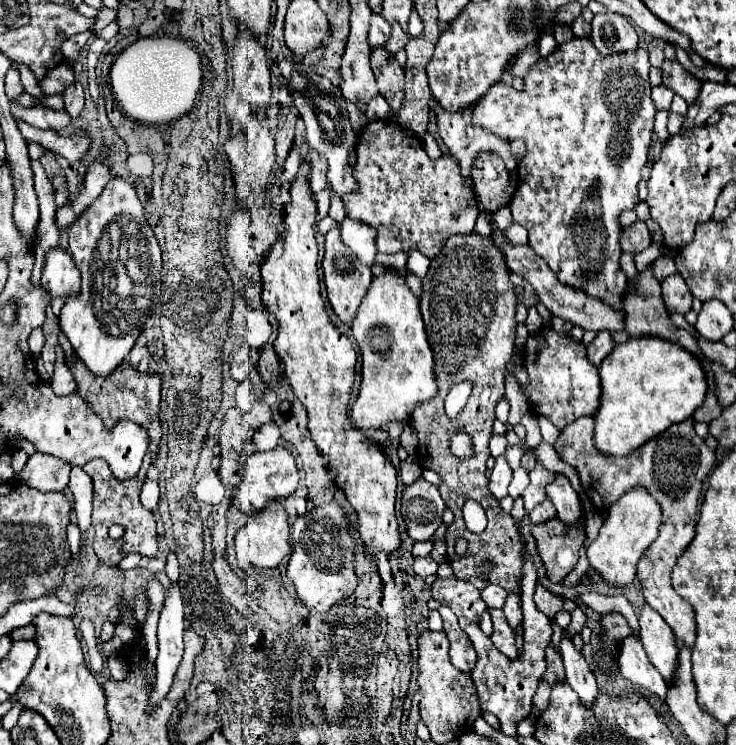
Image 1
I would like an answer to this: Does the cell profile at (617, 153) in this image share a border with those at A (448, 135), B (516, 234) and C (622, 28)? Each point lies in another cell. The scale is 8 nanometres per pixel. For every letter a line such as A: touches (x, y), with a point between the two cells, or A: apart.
A: touches (483, 129)
B: touches (525, 228)
C: touches (608, 55)

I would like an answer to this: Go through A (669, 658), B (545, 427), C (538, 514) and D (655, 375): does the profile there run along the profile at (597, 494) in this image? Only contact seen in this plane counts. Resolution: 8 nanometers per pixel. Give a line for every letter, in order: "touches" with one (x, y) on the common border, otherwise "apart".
A: touches (662, 618)
B: touches (556, 438)
C: apart
D: touches (638, 448)

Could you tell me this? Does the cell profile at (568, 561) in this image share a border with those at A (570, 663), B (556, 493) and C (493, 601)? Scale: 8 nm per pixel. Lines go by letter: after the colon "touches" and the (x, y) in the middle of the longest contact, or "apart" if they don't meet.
A: apart
B: touches (566, 523)
C: apart

